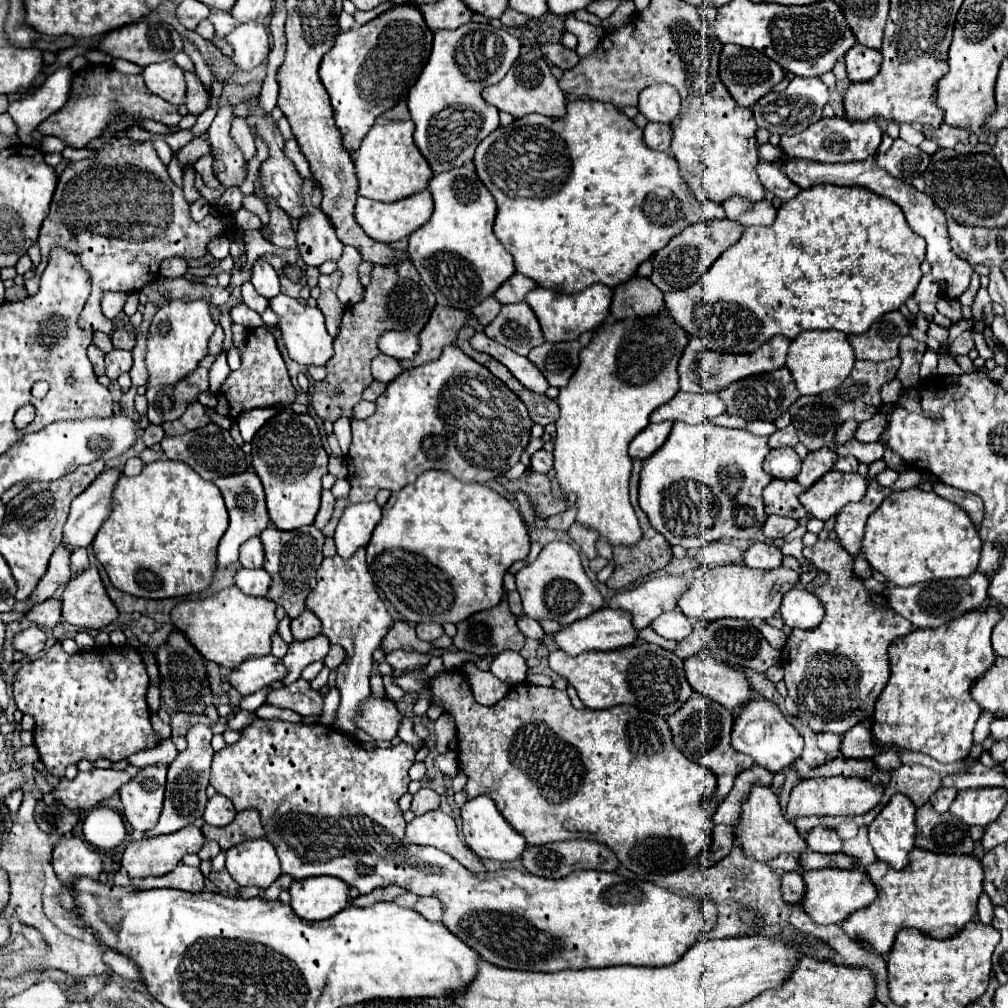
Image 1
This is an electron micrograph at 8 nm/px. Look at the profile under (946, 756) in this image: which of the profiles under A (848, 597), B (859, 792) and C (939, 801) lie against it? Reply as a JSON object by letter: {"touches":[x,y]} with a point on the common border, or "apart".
{"A":{"touches":[889,669]},"B":"apart","C":"apart"}

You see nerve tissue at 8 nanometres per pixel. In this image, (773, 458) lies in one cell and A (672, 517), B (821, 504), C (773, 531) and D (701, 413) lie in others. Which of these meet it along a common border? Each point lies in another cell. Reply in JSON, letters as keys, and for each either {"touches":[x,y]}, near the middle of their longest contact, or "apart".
{"A":{"touches":[763,468]},"B":"apart","C":"apart","D":"apart"}

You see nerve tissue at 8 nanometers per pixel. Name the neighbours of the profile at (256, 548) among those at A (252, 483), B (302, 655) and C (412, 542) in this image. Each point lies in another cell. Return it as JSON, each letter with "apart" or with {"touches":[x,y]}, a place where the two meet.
{"A":{"touches":[242,545]},"B":"apart","C":"apart"}

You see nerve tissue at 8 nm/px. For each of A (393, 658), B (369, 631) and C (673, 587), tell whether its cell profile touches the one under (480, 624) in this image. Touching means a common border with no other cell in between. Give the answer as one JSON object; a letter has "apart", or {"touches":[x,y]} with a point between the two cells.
{"A":"apart","B":"apart","C":"apart"}

